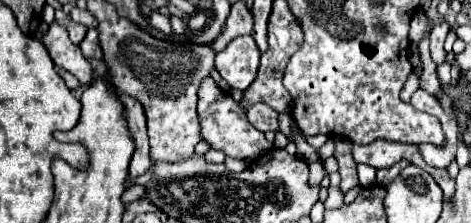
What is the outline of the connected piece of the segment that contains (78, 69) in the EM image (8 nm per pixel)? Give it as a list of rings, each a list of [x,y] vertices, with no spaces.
[[[52,22],[48,26],[48,32],[42,36],[42,42],[48,48],[52,60],[54,60],[54,64],[58,68],[64,68],[64,70],[72,72],[82,84],[92,82],[92,66],[90,66],[90,62],[82,56],[80,48],[70,42],[68,32],[60,24]]]

